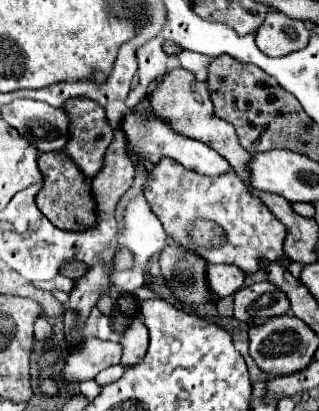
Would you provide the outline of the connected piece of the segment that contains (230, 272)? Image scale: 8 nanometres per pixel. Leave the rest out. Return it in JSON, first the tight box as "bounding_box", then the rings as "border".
{"bounding_box":[207,265,245,297],"border":[[[209,265],[207,281],[213,293],[217,293],[219,297],[227,297],[243,287],[245,273],[241,273],[241,269],[233,265]]]}

